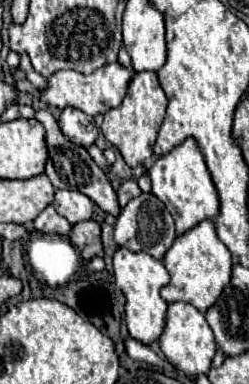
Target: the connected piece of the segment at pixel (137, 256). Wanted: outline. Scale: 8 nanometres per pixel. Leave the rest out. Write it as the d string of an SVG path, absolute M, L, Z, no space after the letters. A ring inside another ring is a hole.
M116 247L114 277L116 287L126 297L126 325L130 335L144 345L150 345L152 341L160 339L160 329L164 329L164 309L168 309L168 303L160 297L160 289L168 283L170 277L164 263L144 251L130 251L126 247Z

